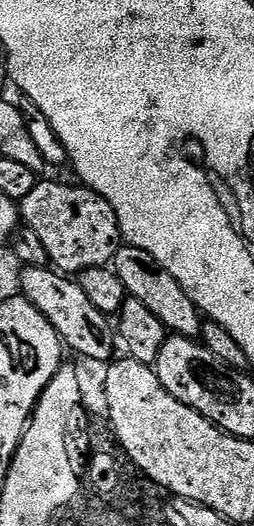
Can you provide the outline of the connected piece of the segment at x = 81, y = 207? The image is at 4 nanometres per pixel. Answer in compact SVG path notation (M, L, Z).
M41 179L18 204L23 223L34 230L42 246L46 246L51 267L64 274L79 274L87 268L111 265L122 246L120 223L110 202L91 188L76 184Z

